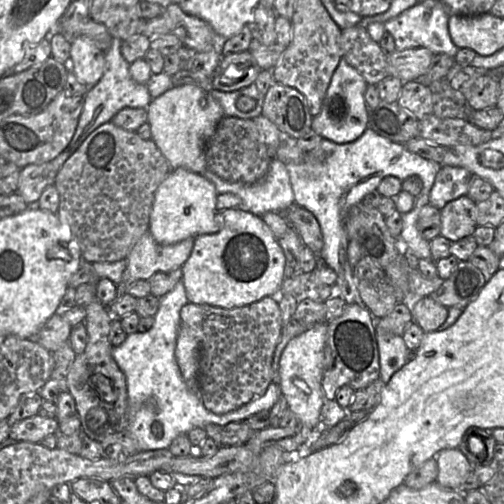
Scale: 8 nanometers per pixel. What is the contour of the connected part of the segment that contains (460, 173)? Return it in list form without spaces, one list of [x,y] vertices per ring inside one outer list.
[[[441,166],[429,193],[429,203],[441,210],[448,202],[467,195],[473,177],[464,168]]]

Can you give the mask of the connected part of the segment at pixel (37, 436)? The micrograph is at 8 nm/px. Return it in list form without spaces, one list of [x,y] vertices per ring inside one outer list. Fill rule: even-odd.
[[[33,416],[11,425],[9,439],[14,442],[40,443],[50,434],[59,432],[56,418]]]

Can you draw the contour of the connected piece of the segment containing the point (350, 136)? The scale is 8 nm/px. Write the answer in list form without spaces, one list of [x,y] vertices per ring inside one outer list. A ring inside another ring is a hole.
[[[344,58],[334,71],[319,114],[312,119],[311,128],[322,138],[347,143],[358,139],[368,128],[368,114],[365,104],[365,79]]]

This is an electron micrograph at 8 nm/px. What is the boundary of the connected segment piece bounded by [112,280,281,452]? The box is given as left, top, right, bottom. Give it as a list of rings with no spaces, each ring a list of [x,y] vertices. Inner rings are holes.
[[[180,280],[172,290],[159,297],[154,324],[147,332],[129,334],[121,345],[112,346],[112,357],[126,379],[127,427],[133,432],[138,452],[168,449],[177,436],[208,424],[225,426],[244,421],[261,411],[269,411],[281,397],[279,385],[272,382],[262,396],[228,413],[215,414],[204,406],[199,389],[184,381],[175,358],[176,340],[181,326],[180,310],[188,302],[185,286]],[[154,422],[163,426],[161,438],[155,437],[152,432]]]

